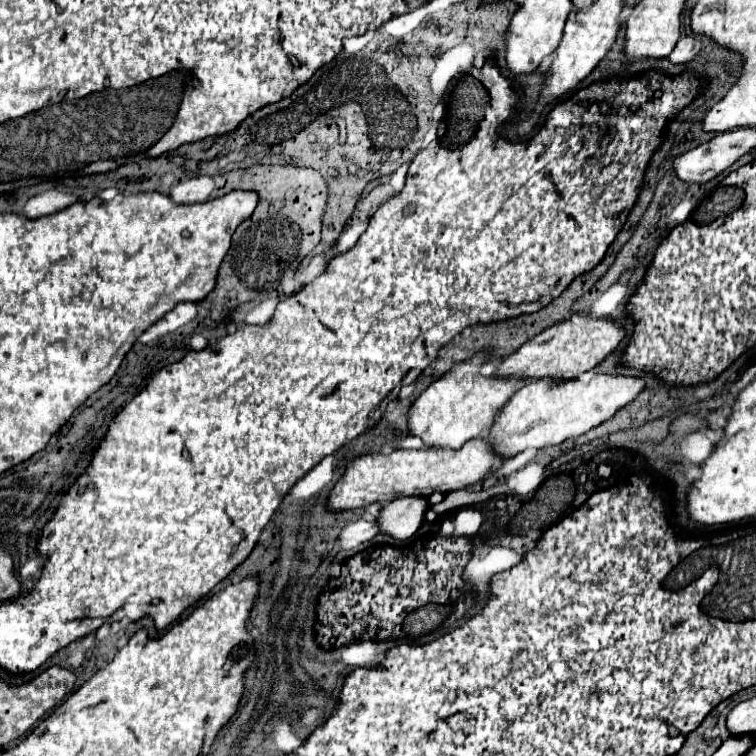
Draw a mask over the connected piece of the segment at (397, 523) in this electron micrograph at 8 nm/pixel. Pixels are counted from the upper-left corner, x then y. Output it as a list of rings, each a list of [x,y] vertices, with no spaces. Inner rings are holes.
[[[402,497],[386,503],[376,519],[378,531],[394,537],[396,541],[410,539],[424,521],[428,501],[424,497]]]

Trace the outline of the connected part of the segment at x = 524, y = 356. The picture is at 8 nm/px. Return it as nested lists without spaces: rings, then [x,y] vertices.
[[[572,315],[568,321],[560,325],[552,325],[538,333],[534,339],[520,345],[514,353],[502,359],[502,363],[496,367],[492,377],[508,379],[508,377],[520,377],[520,379],[556,379],[556,381],[570,381],[576,375],[594,369],[606,355],[610,355],[620,341],[624,339],[624,329],[608,319],[592,319],[586,315]]]

